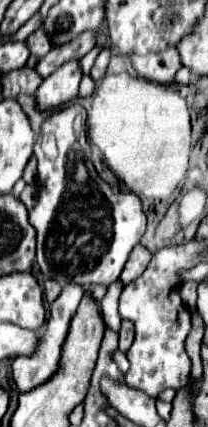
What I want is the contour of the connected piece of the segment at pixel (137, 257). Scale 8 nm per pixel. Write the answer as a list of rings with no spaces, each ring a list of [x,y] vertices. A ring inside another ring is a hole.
[[[136,245],[136,247],[132,249],[130,257],[128,257],[128,263],[126,263],[126,267],[124,267],[124,271],[122,271],[120,279],[122,279],[124,283],[134,281],[142,271],[146,271],[146,267],[148,267],[148,263],[150,263],[150,259],[152,259],[150,251],[148,251],[146,247],[142,247],[142,245]]]

